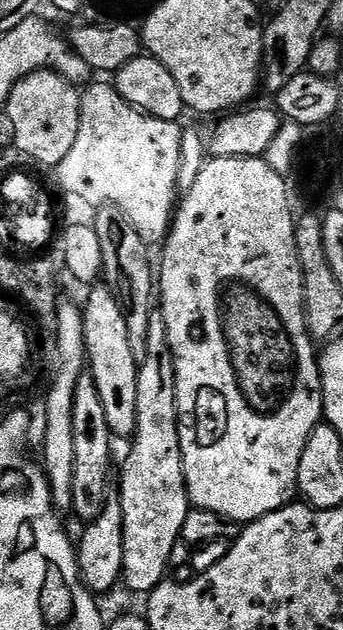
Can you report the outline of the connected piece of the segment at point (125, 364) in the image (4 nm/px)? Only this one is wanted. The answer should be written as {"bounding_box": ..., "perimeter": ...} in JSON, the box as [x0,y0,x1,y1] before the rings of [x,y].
{"bounding_box":[82,285,138,440],"perimeter":[[[107,285],[91,288],[88,300],[82,303],[85,331],[86,367],[94,377],[102,409],[106,413],[106,425],[117,440],[131,440],[136,434],[136,369],[138,356],[130,349],[130,333],[126,329],[128,320],[125,308]]]}

